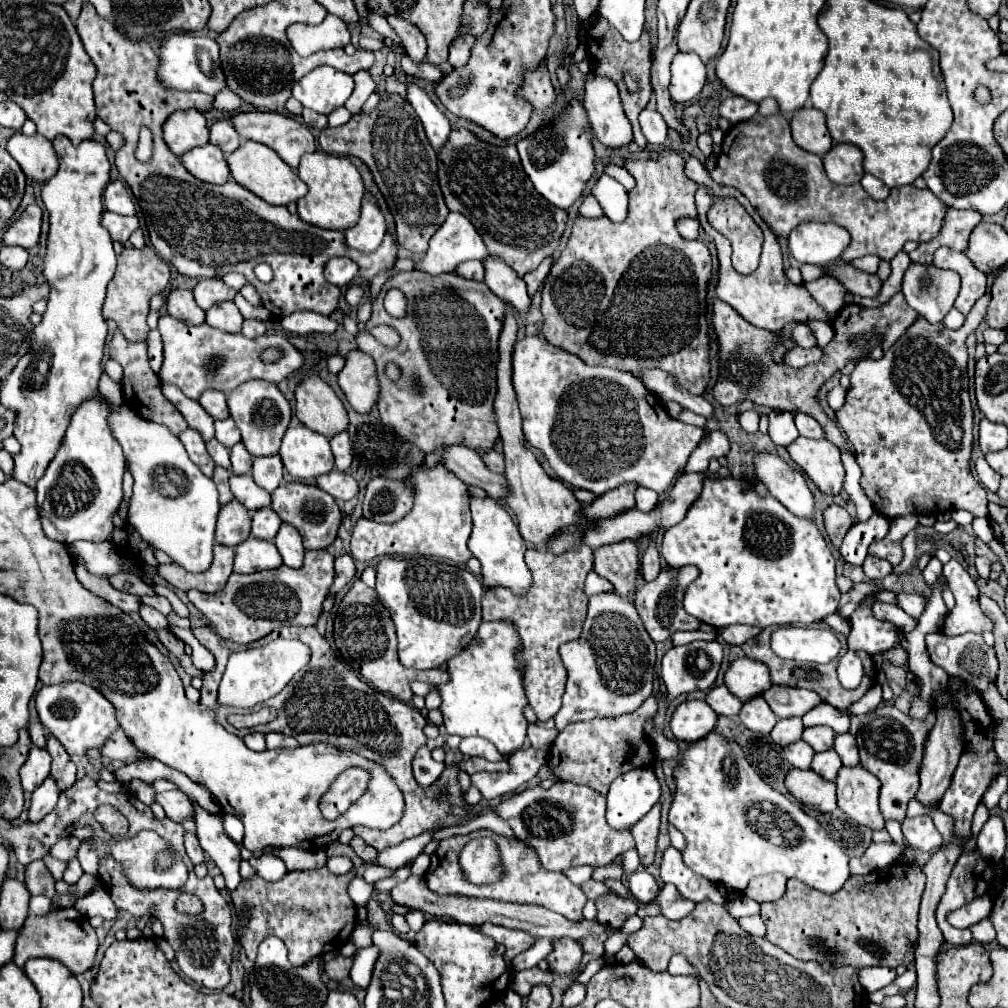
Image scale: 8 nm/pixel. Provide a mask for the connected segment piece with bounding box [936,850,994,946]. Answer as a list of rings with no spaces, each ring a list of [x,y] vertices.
[[[970,850],[970,852],[964,852],[960,856],[960,860],[956,862],[956,866],[954,866],[954,870],[950,874],[950,880],[946,884],[946,892],[940,898],[938,908],[936,908],[936,920],[938,920],[938,926],[940,926],[946,942],[950,942],[954,946],[966,946],[966,944],[972,942],[972,932],[970,930],[956,930],[956,928],[952,928],[946,922],[946,912],[956,910],[956,908],[960,908],[960,906],[964,906],[964,904],[968,904],[968,902],[984,896],[988,892],[992,880],[994,880],[994,862],[990,862],[984,856],[980,856],[978,850]]]

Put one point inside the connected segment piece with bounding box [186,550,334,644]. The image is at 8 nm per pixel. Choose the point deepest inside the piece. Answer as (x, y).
(249, 607)

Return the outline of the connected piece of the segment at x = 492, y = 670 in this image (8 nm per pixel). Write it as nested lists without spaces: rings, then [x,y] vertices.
[[[508,620],[482,622],[474,640],[448,662],[450,680],[440,686],[412,682],[410,688],[416,696],[426,698],[428,692],[436,690],[442,698],[440,712],[448,734],[454,736],[482,736],[490,740],[496,750],[504,756],[522,748],[526,740],[528,720],[524,708],[528,706],[526,692],[522,688],[522,664],[516,654],[520,652],[518,630]]]

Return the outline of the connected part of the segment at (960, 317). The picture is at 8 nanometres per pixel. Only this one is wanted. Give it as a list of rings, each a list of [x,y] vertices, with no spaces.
[[[952,308],[946,316],[944,316],[944,324],[946,324],[946,328],[950,328],[950,330],[958,330],[960,326],[962,326],[962,322],[966,320],[966,316],[964,314],[960,314],[956,308]]]

